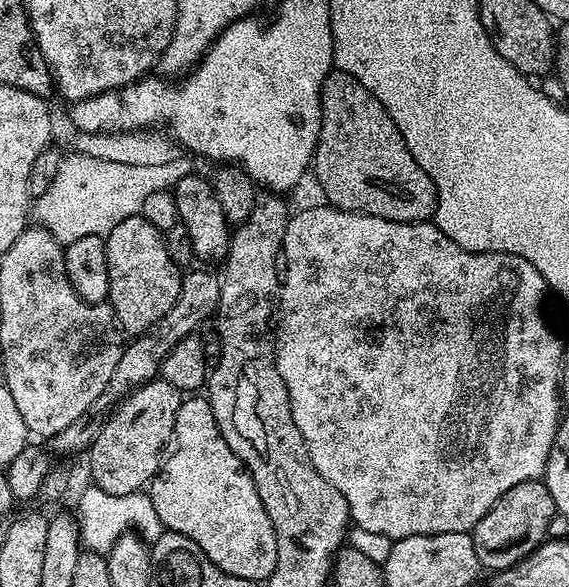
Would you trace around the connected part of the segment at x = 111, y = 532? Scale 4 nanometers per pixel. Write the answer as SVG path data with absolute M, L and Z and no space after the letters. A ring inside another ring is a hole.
M88 487L79 497L77 524L82 548L100 555L106 554L117 543L117 539L129 532L134 531L147 543L155 542L165 532L150 496L143 491L129 495L109 495L100 489Z

